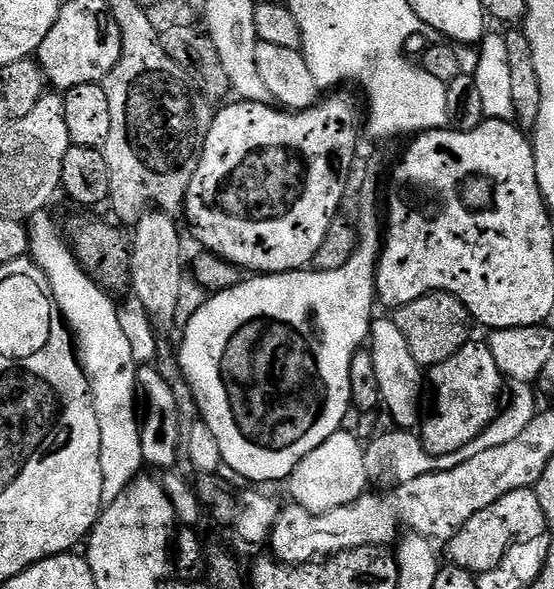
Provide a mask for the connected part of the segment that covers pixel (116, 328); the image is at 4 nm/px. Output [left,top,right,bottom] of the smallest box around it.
[29,212,144,507]

